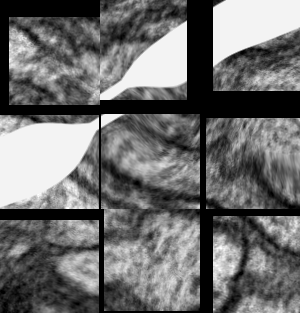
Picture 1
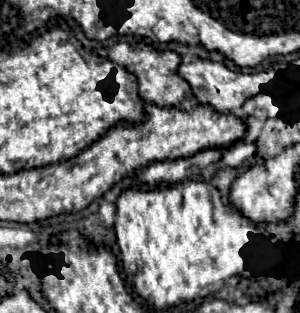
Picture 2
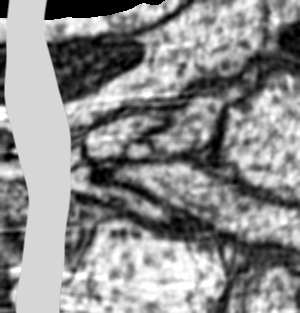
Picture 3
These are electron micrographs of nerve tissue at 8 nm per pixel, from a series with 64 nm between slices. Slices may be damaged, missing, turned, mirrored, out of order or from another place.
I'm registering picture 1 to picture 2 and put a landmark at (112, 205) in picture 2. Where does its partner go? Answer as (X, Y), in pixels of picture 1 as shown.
(250, 242)

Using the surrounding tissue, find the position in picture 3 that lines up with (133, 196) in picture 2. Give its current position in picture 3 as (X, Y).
(205, 249)

